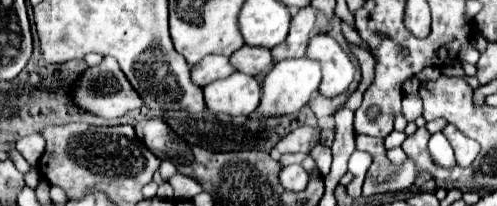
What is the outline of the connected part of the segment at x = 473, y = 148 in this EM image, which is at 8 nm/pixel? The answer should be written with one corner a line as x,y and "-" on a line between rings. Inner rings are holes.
446,124
446,128
442,130
442,134
452,144
456,162
460,166
470,166
476,160
476,156
480,154
480,144
476,140
470,140
468,136
464,136
454,124

